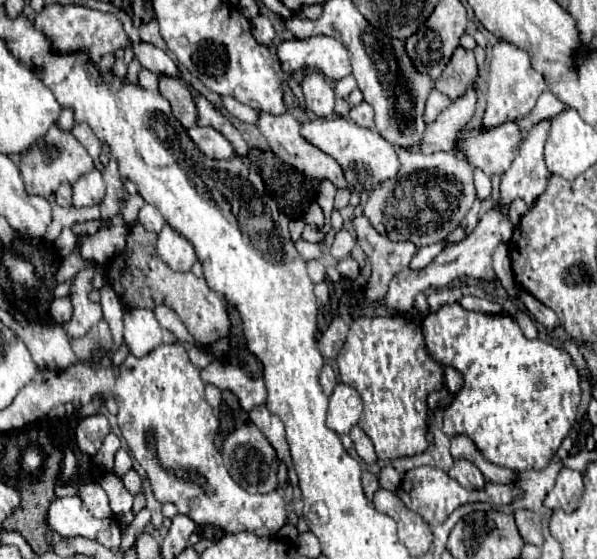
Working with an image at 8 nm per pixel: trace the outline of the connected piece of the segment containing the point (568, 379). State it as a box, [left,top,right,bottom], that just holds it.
[421,304,581,470]

